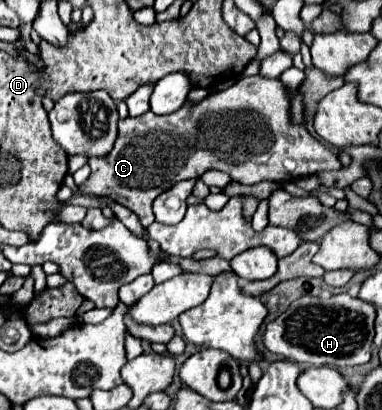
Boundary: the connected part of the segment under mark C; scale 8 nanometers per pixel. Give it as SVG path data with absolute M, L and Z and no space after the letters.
M261 75L243 77L225 91L217 91L201 99L199 103L185 101L181 109L169 115L155 115L147 111L141 117L127 117L117 123L117 141L105 157L91 157L89 179L79 185L81 195L109 197L119 205L131 209L143 227L149 227L155 217L151 205L157 195L173 187L183 179L199 179L205 171L217 169L233 177L243 185L255 185L261 181L293 181L303 175L315 175L319 171L341 169L337 155L325 143L319 143L305 125L293 125L289 113L289 95L279 79L267 79Z

